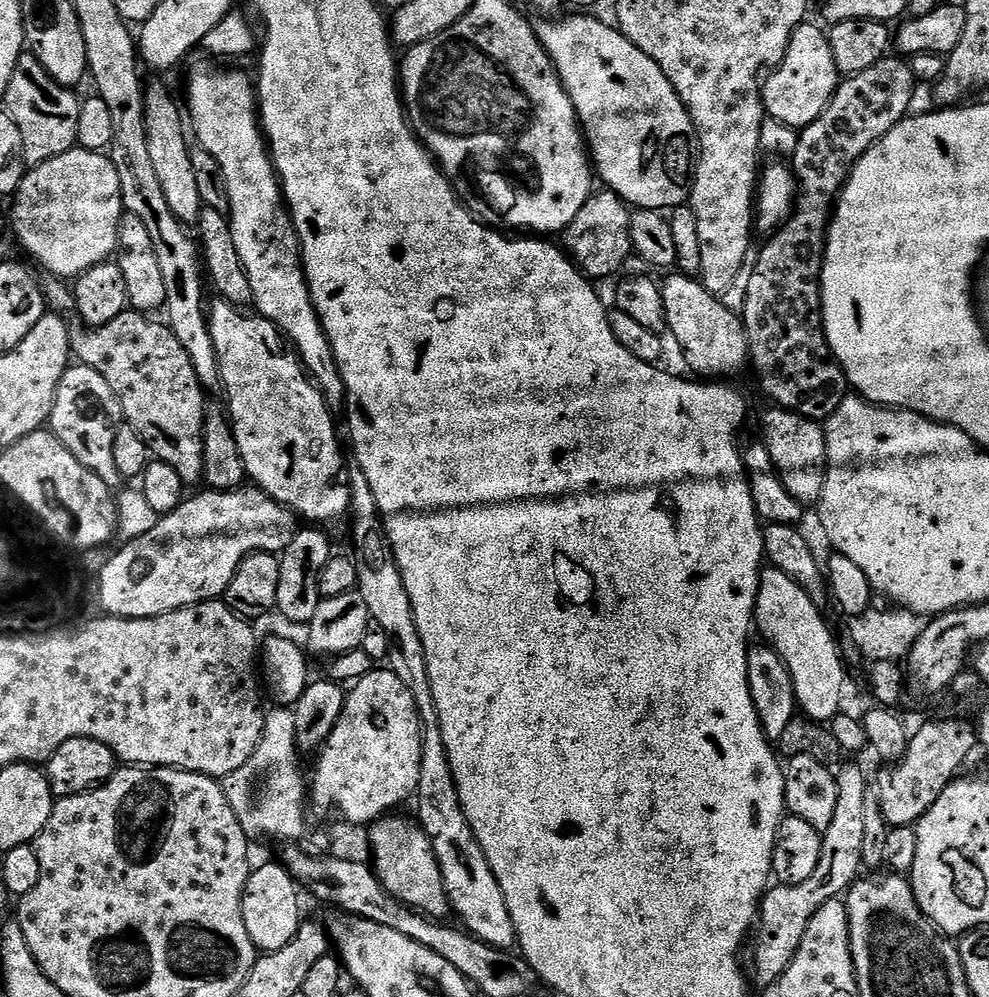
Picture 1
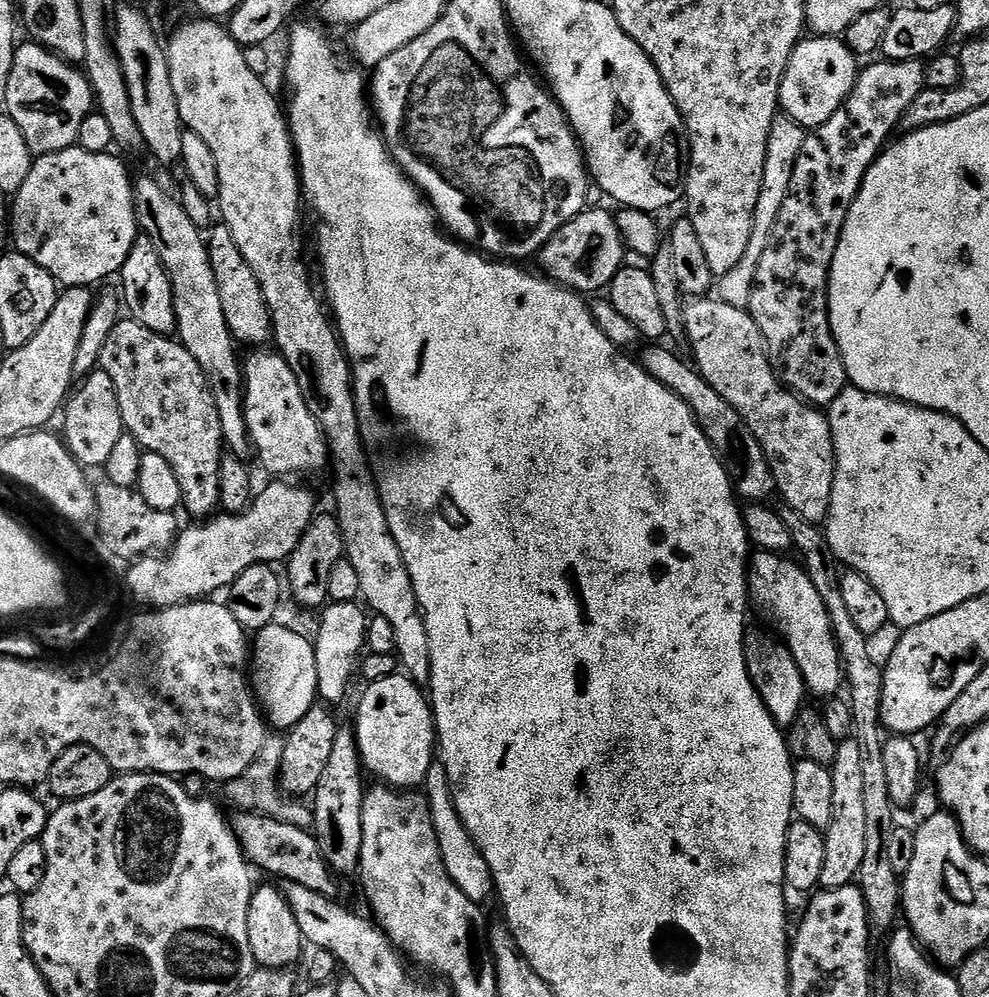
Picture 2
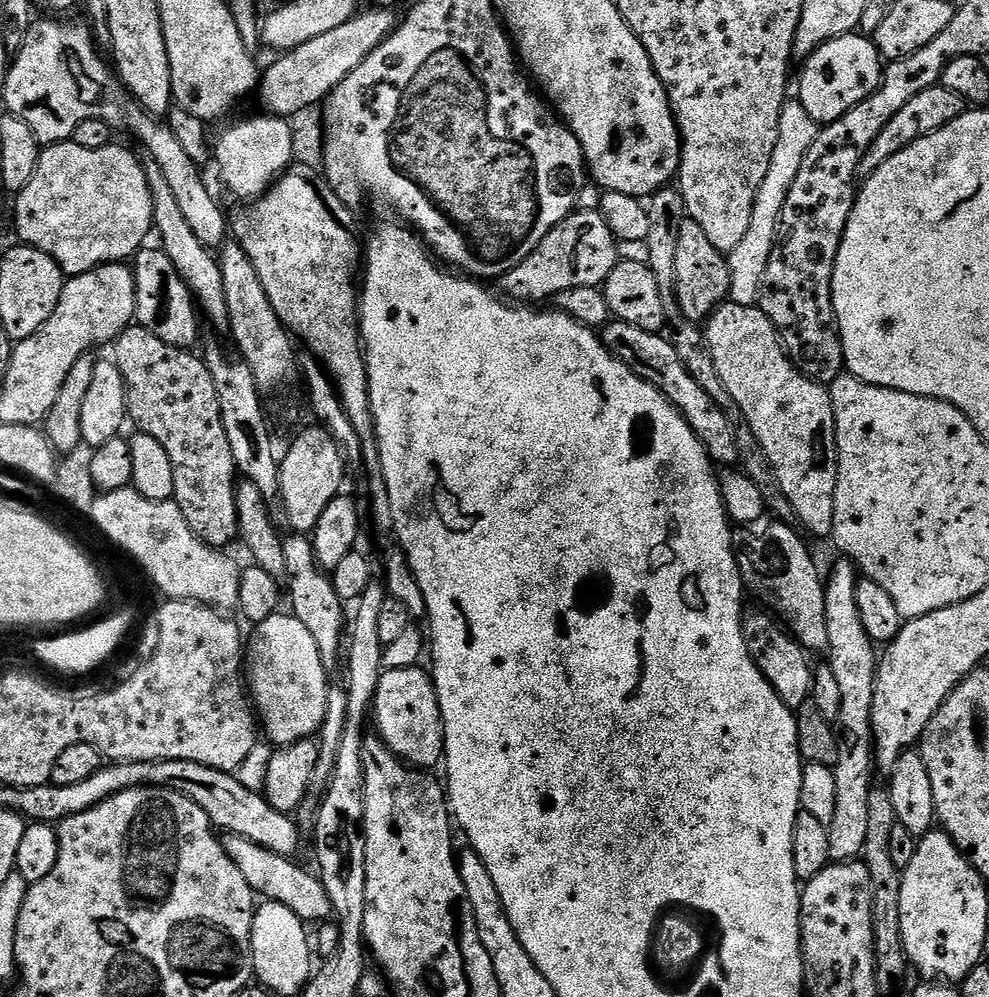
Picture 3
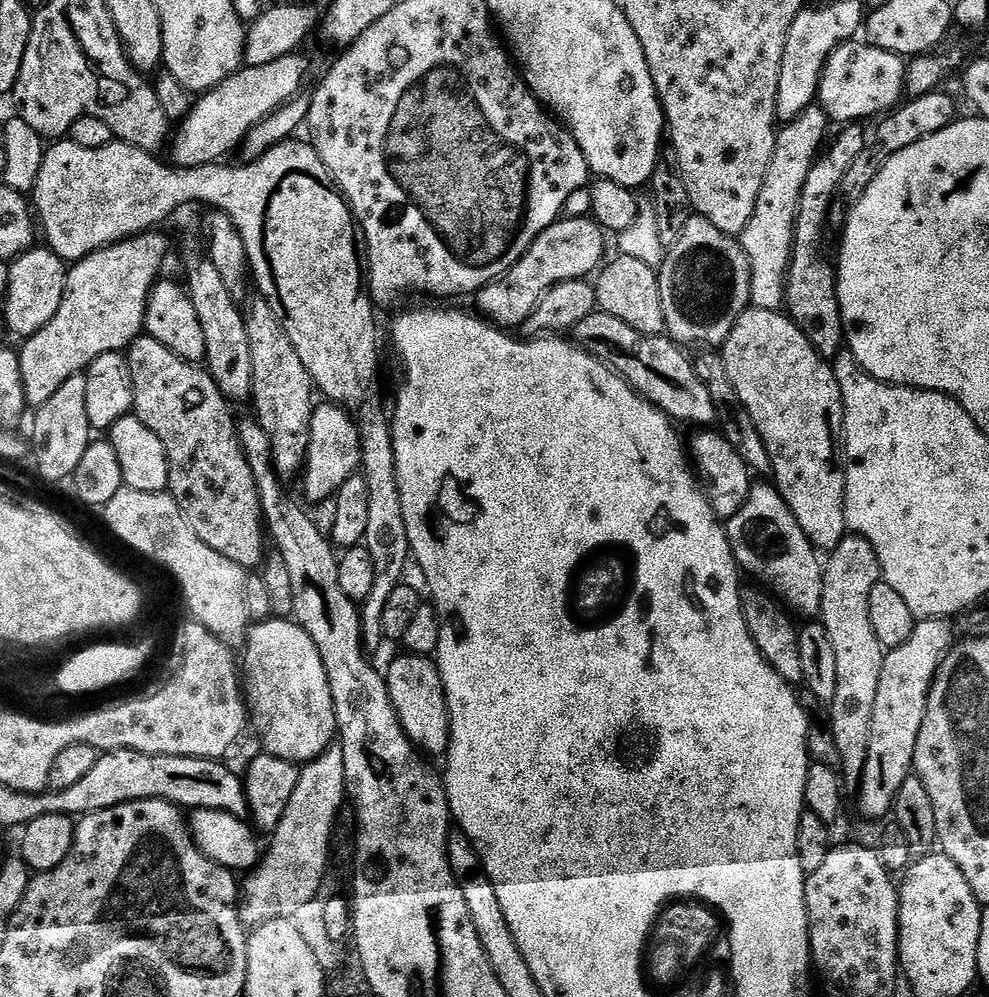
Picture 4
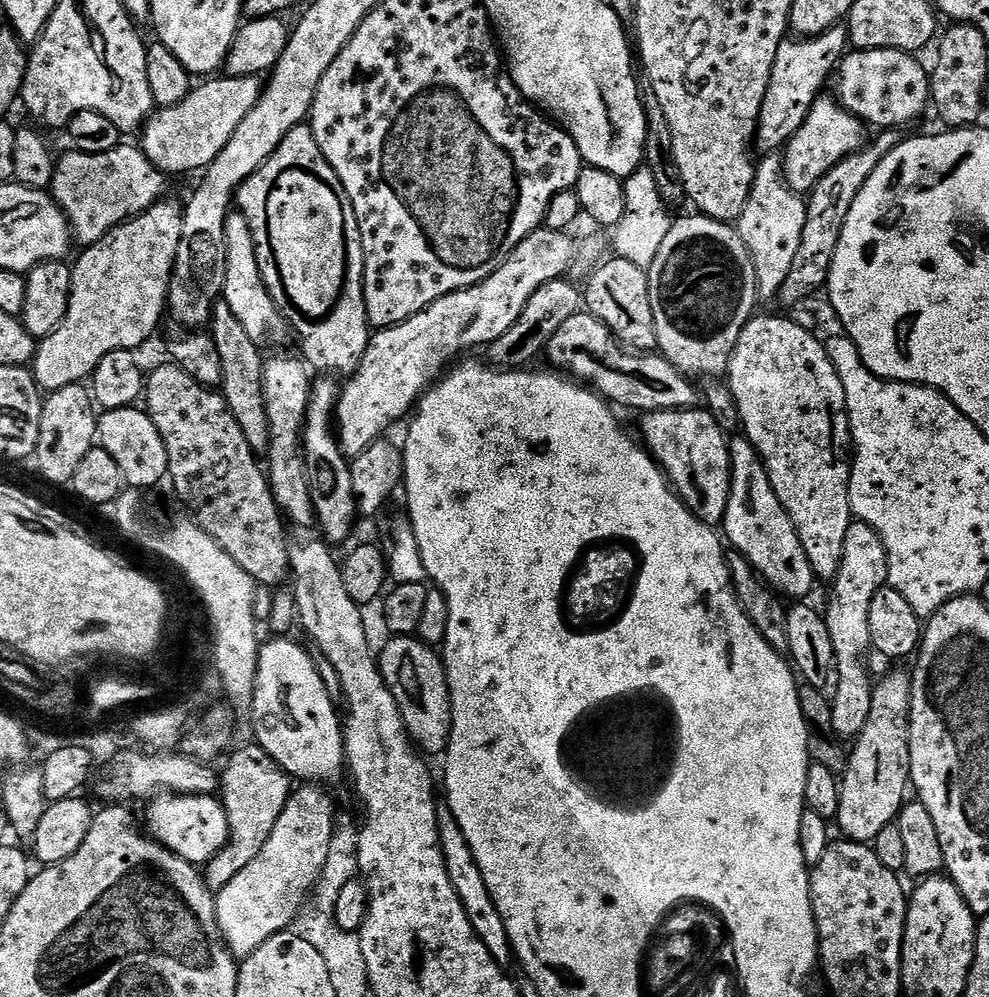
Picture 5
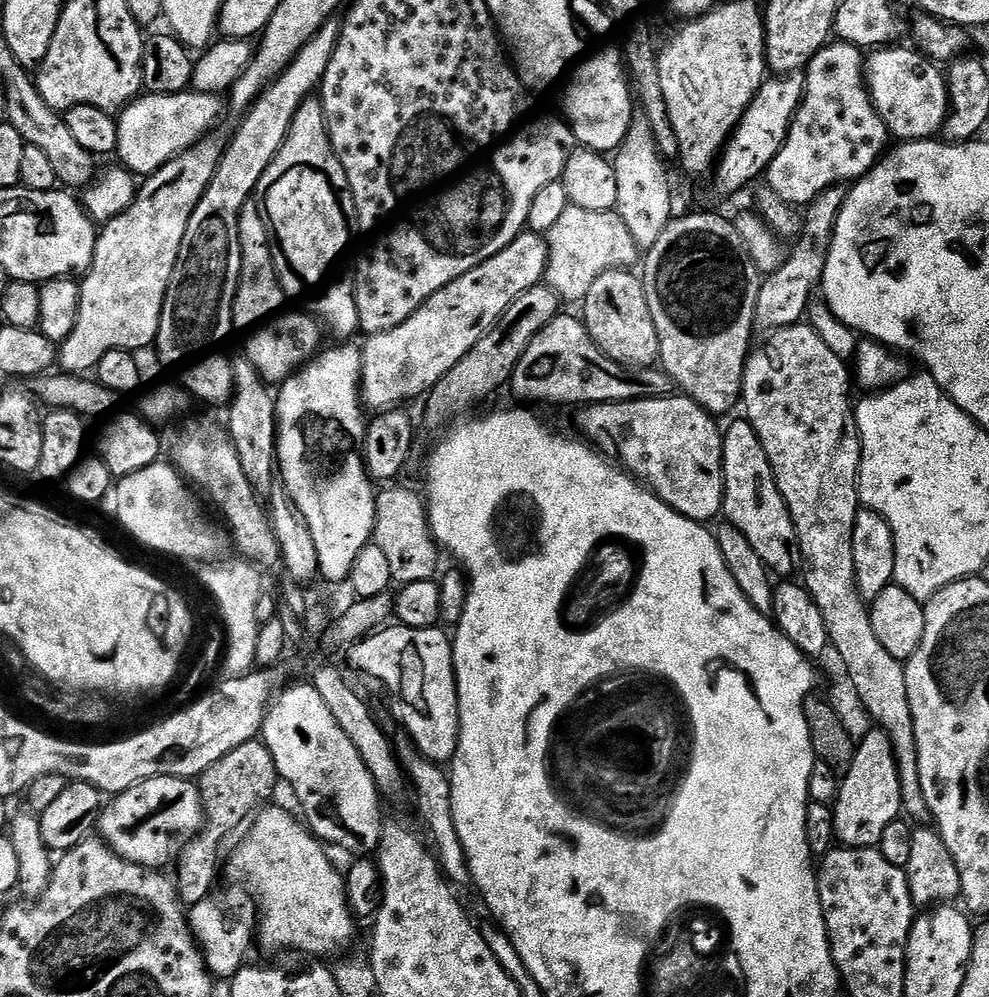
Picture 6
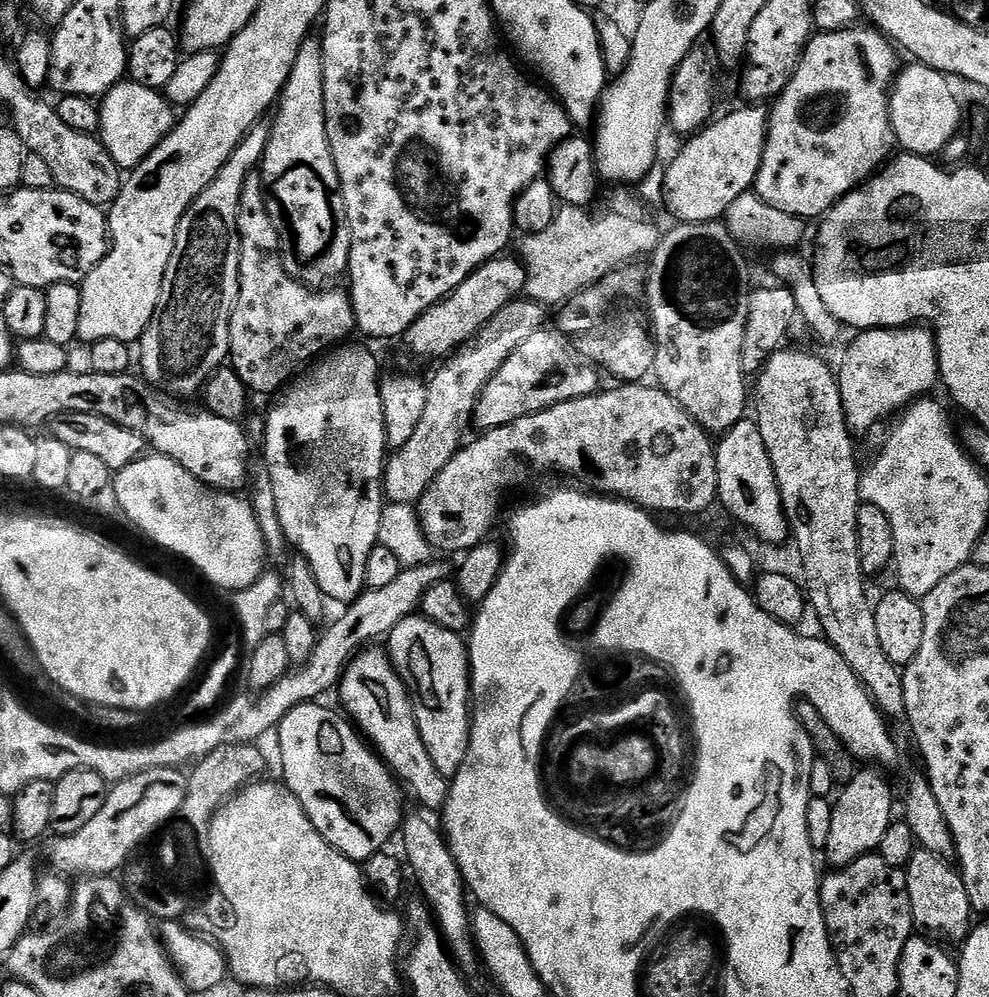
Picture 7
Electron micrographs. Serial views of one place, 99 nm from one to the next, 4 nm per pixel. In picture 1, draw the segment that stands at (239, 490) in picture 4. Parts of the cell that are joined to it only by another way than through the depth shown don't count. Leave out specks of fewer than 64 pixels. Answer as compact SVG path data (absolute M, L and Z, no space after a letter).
M129 310L118 314L118 318L114 318L114 322L110 322L101 328L88 328L84 332L76 332L72 338L72 351L75 359L79 363L84 364L88 368L98 370L98 374L102 374L102 378L106 378L106 382L110 382L110 390L114 390L114 394L118 398L118 402L124 411L124 419L128 425L134 430L138 430L138 434L142 437L150 449L151 455L158 460L164 460L170 466L174 466L174 470L178 470L178 474L184 479L185 485L192 486L205 479L204 474L204 413L206 411L206 403L204 404L204 388L200 385L200 376L196 373L194 365L194 357L189 354L182 342L178 342L178 338L172 333L171 327L167 323L159 324L156 318L143 312Z

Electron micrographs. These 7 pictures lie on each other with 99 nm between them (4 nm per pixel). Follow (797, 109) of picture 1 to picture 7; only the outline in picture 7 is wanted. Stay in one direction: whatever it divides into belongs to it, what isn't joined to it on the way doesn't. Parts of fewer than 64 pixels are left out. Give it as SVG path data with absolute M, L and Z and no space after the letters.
M909 63L909 68L901 67L890 89L888 109L890 110L890 122L892 133L896 136L896 144L904 147L905 153L913 157L927 156L936 158L941 155L944 147L951 139L961 131L960 128L960 100L952 89L953 81L944 73L934 70L925 64Z

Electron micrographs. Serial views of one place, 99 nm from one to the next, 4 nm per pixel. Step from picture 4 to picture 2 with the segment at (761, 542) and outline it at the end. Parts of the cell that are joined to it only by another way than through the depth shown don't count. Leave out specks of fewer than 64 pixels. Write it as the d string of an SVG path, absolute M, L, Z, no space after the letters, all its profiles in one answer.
M753 551L748 566L750 604L773 624L781 640L794 654L798 670L802 670L804 687L809 693L832 698L845 683L844 666L840 663L840 647L832 633L830 614L822 602L814 582L810 582L803 563L791 560L791 555L778 552Z

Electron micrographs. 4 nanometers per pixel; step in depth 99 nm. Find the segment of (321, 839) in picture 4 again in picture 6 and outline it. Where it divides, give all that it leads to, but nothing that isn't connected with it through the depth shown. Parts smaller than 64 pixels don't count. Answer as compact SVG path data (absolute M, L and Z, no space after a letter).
M247 891L232 892L228 896L228 916L220 904L215 904L215 899L209 898L191 905L190 923L192 934L200 945L204 960L208 963L208 971L217 981L231 981L232 977L239 974L245 967L248 951L254 948L254 929L258 924L258 908L253 897Z

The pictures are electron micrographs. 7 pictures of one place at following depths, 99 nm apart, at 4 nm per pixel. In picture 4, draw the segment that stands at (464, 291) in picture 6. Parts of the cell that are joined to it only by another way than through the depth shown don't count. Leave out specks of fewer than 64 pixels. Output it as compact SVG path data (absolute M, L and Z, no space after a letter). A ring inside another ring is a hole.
M591 218L557 220L542 230L538 238L534 238L530 250L526 250L526 254L522 254L522 258L518 258L518 262L514 262L508 272L475 293L474 300L480 307L479 315L505 330L519 329L538 306L540 297L554 286L591 277L605 263L604 239L604 229ZM320 402L312 409L310 418L310 448L308 463L302 473L304 496L312 504L331 501L339 488L357 475L360 467L360 435L352 417L331 402Z

